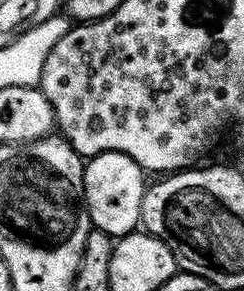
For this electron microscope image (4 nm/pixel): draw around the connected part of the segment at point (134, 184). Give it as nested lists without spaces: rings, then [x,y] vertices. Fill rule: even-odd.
[[[117,151],[93,155],[84,164],[83,204],[88,209],[95,230],[119,237],[137,230],[140,223],[140,206],[146,190],[146,172],[128,155]]]

